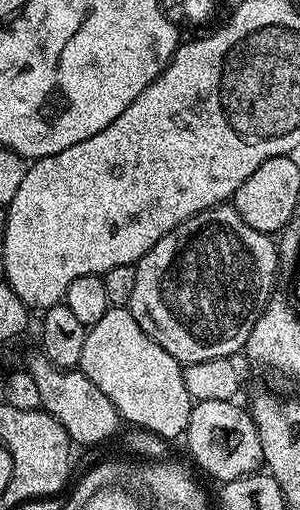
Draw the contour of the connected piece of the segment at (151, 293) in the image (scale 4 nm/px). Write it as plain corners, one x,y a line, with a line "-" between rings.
224,202
216,204
214,208
207,208
204,212
199,212
196,216
190,216
185,222
181,222
172,232
162,236
139,259
138,264
135,265
137,283
133,286
133,298
129,307
133,318
137,318
141,330
145,330
145,334
149,334
149,338
153,338
153,342
157,342
157,346
169,350
169,354
173,354
173,358
182,365
192,364
193,362
205,362
209,358
221,358
222,356
231,358
236,355
234,352
238,348
240,351
246,345
249,338
249,330
253,330
257,318
265,310
267,301
271,299
276,291
275,275
278,272
281,272
281,265
279,263
279,250
276,241
266,232
253,230
253,226
249,226
249,222
245,222
241,218
241,214
237,214
237,210
230,203

